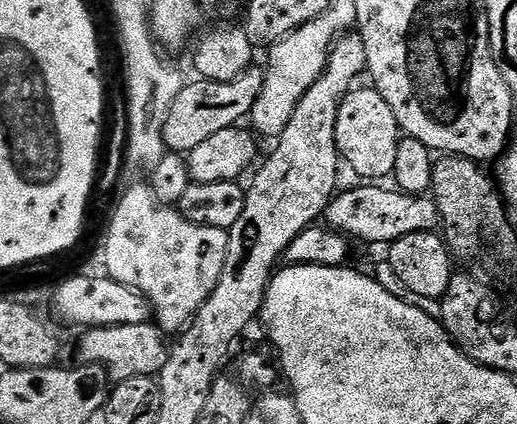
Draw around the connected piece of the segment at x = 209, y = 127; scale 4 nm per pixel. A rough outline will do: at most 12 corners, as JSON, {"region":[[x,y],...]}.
{"region":[[262,66],[233,81],[184,82],[165,117],[167,151],[242,124]]}

